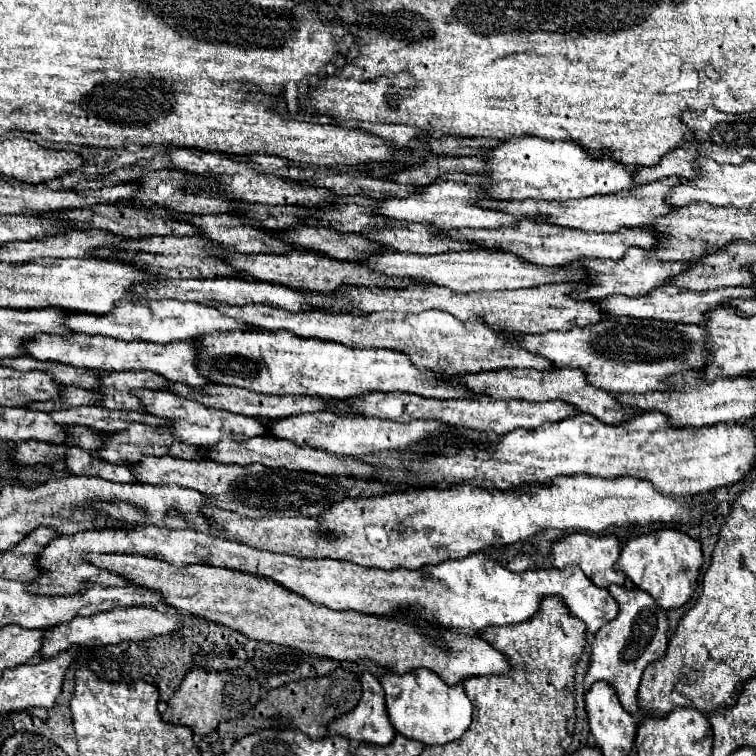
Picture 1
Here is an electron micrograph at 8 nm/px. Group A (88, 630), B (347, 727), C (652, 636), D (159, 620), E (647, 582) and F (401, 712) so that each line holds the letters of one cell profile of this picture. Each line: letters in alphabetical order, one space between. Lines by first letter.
A D
B
C
E
F

